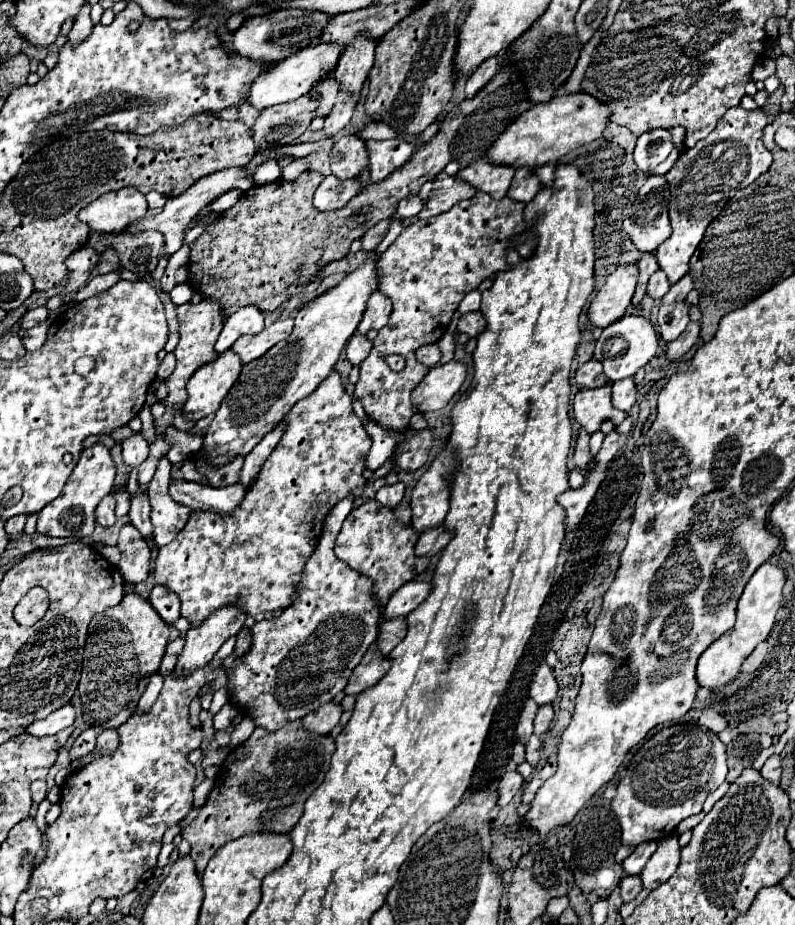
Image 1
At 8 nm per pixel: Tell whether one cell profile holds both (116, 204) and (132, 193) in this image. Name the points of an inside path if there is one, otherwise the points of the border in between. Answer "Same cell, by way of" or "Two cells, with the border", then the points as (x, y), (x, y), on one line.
Same cell, by way of (121, 195)

